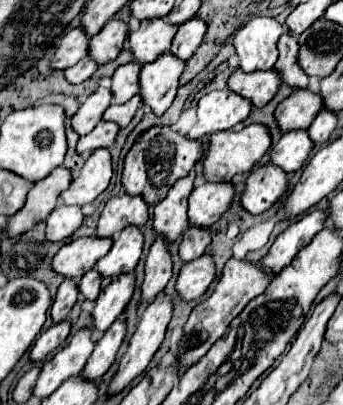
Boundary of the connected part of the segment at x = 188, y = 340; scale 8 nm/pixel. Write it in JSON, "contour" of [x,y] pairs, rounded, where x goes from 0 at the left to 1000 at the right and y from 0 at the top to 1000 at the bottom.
{"contour":[[[673,637],[656,652],[650,677],[644,677],[644,686],[638,686],[638,696],[627,706],[627,721],[603,741],[580,746],[563,760],[545,800],[534,805],[534,835],[522,840],[522,864],[510,874],[516,879],[516,899],[528,904],[528,914],[545,914],[551,904],[574,899],[603,874],[603,864],[656,825],[656,815],[668,810],[673,790],[685,780],[697,780],[703,765],[743,731],[767,726],[767,716],[778,711],[784,691],[790,691],[790,677],[773,677],[755,652],[743,657],[743,652],[726,652],[714,642],[685,642],[685,637]]]}

